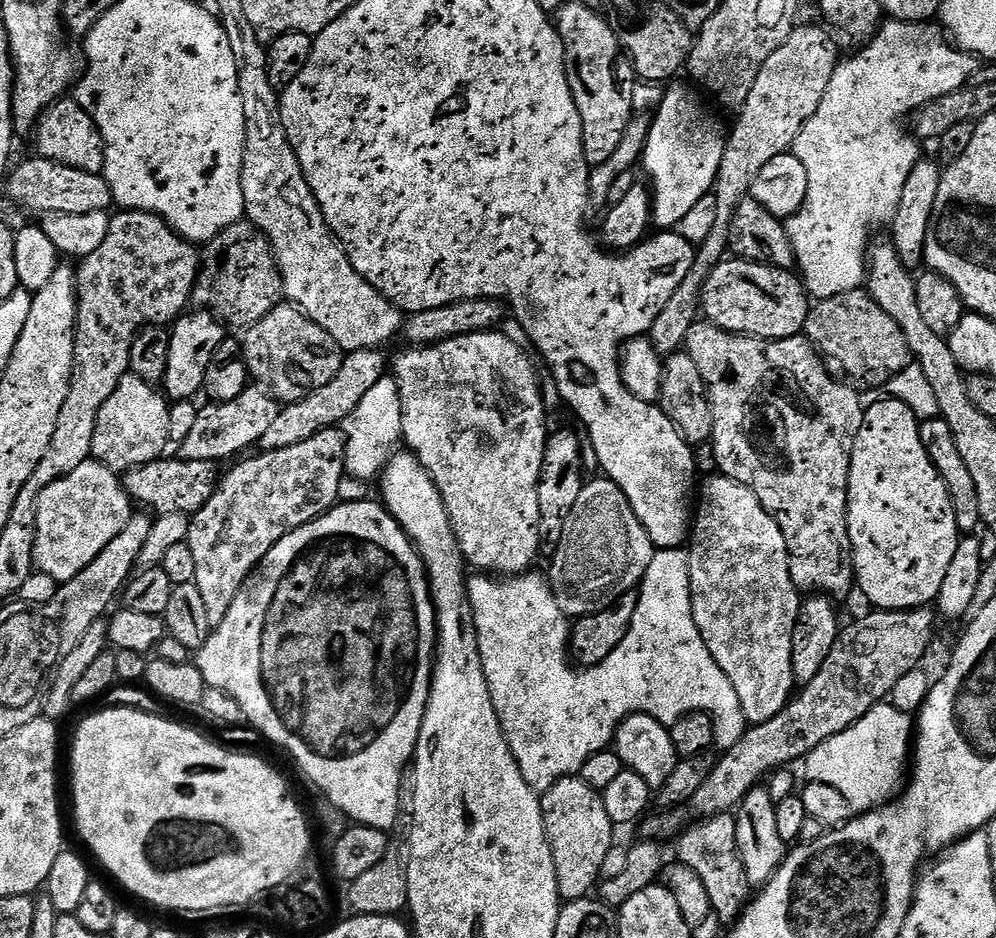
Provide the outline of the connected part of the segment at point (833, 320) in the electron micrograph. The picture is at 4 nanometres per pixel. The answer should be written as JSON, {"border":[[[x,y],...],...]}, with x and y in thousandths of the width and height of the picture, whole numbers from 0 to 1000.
{"border":[[[867,309],[816,323],[811,329],[806,357],[828,385],[836,384],[863,416],[887,415],[914,387],[902,345]]]}

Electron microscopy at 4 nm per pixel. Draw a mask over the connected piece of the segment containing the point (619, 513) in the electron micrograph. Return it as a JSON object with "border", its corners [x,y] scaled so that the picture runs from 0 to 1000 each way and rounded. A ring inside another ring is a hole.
{"border":[[[609,510],[601,511],[591,511],[585,517],[576,542],[567,550],[563,576],[553,590],[554,607],[548,610],[554,635],[570,659],[591,657],[608,650],[617,640],[622,640],[627,632],[636,630],[646,619],[657,592],[655,576],[647,562],[639,555],[639,550],[620,517]]]}

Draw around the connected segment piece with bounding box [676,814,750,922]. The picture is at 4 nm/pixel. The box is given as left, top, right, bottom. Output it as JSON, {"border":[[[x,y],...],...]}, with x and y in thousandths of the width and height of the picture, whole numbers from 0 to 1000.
{"border":[[[728,868],[712,870],[699,877],[703,878],[697,880],[695,884],[692,882],[682,892],[683,901],[679,904],[680,910],[683,912],[682,920],[701,932],[709,947],[714,971],[718,975],[720,972],[725,980],[731,981],[730,983],[738,982],[753,953],[751,942],[747,939],[747,925],[743,922],[745,914],[739,907],[739,875],[734,869]]]}

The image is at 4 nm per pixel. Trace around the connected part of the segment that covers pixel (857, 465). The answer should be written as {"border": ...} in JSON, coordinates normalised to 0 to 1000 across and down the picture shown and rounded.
{"border":[[[885,424],[881,431],[867,436],[865,458],[861,458],[861,467],[857,471],[857,480],[853,488],[853,505],[851,506],[851,578],[853,585],[853,601],[857,607],[857,618],[861,631],[872,640],[874,647],[889,652],[904,652],[912,649],[926,648],[935,645],[940,634],[946,629],[946,620],[950,616],[950,608],[958,595],[958,586],[962,586],[966,569],[962,565],[962,557],[958,552],[958,539],[952,526],[953,517],[948,516],[942,500],[936,496],[932,482],[928,479],[928,469],[924,466],[925,449],[921,448],[918,437],[910,433],[910,429],[895,424]]]}

